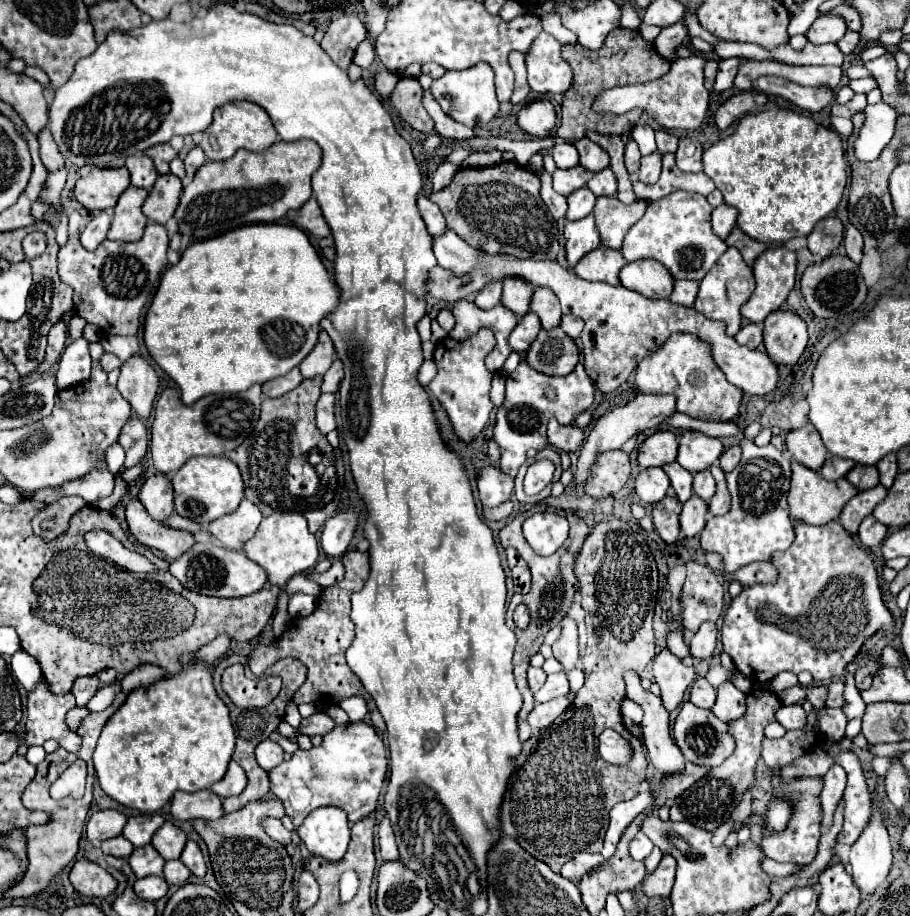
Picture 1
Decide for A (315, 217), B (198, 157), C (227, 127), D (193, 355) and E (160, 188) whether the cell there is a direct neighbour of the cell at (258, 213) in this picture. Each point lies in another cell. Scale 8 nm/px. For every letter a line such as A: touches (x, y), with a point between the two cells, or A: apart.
A: touches (302, 204)
B: touches (197, 171)
C: touches (247, 150)
D: touches (252, 224)
E: touches (179, 198)

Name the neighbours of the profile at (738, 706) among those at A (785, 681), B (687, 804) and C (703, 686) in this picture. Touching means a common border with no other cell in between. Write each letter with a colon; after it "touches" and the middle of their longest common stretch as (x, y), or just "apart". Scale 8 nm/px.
A: apart
B: touches (743, 713)
C: touches (715, 699)

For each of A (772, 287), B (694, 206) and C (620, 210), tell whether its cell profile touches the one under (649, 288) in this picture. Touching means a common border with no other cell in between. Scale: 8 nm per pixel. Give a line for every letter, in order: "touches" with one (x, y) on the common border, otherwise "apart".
A: apart
B: touches (656, 261)
C: apart

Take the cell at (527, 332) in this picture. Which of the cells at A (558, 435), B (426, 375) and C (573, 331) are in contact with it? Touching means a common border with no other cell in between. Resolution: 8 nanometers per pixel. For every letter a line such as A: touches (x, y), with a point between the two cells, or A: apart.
A: apart
B: apart
C: apart

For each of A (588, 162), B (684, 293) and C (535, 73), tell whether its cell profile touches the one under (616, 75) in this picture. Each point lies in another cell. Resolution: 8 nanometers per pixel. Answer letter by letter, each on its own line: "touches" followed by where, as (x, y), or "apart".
A: touches (575, 139)
B: apart
C: touches (569, 66)

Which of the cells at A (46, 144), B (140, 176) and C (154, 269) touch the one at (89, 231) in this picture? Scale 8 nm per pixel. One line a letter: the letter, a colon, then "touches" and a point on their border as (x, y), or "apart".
A: apart
B: apart
C: touches (85, 247)

